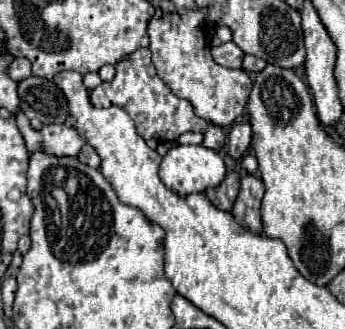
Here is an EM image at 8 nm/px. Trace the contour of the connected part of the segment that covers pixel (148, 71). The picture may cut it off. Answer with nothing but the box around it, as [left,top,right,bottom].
[90,48,210,142]

